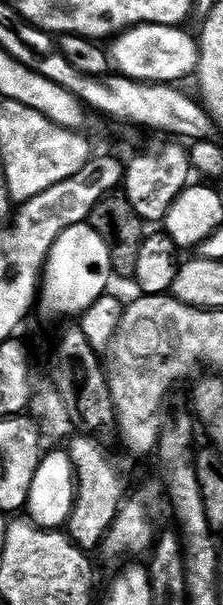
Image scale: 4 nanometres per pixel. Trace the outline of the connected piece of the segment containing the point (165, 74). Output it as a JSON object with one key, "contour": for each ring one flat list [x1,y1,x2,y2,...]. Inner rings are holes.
{"contour":[[141,24,137,28,128,28,126,32,120,33,112,41,113,48,111,47,111,55,113,58,113,62,116,68,116,71,120,73,122,76,128,76,130,80,141,80,144,84,172,84,176,85,178,82,177,80,185,80,188,76,192,77,194,73,196,73,202,56,202,45,197,42,196,38,192,36,189,32,184,32,186,29,181,26,163,26,162,24]]}

